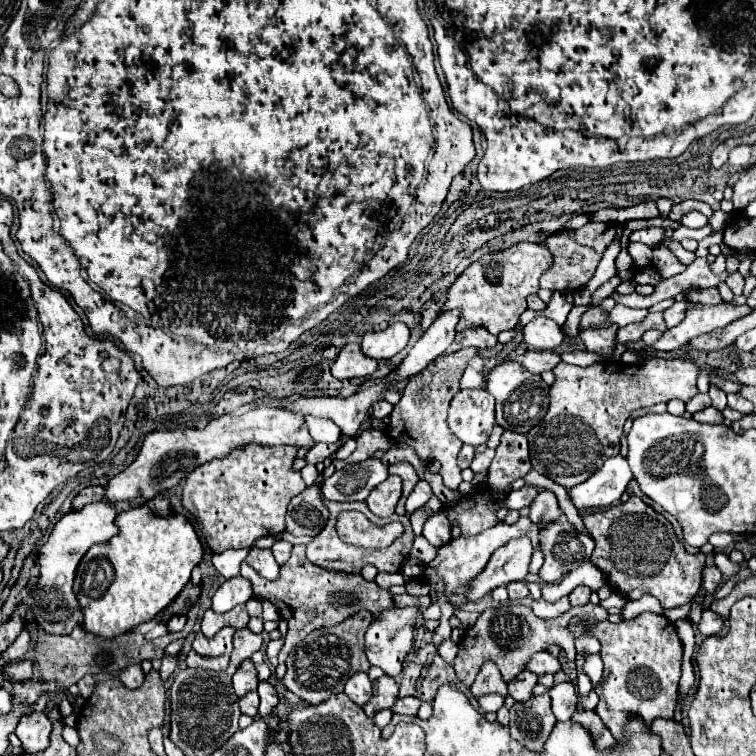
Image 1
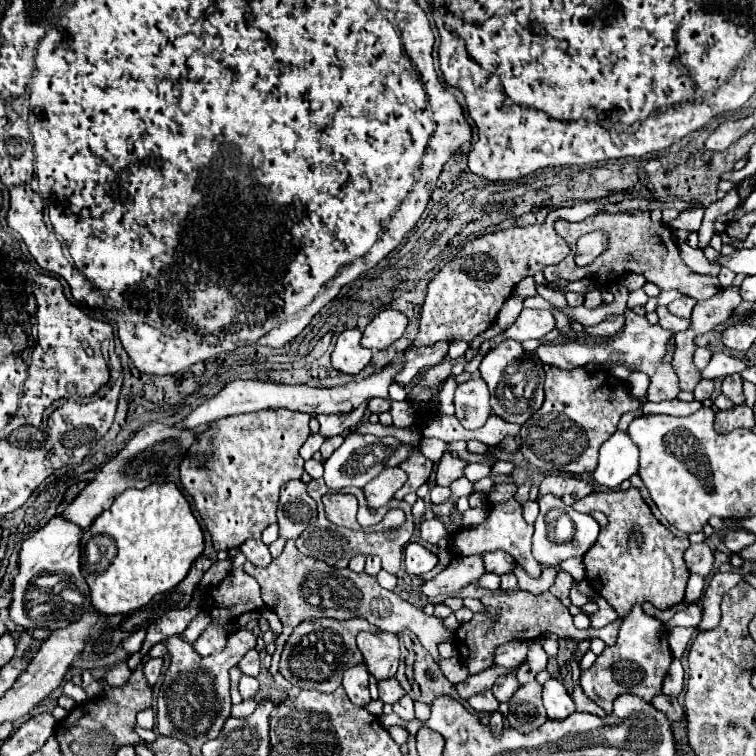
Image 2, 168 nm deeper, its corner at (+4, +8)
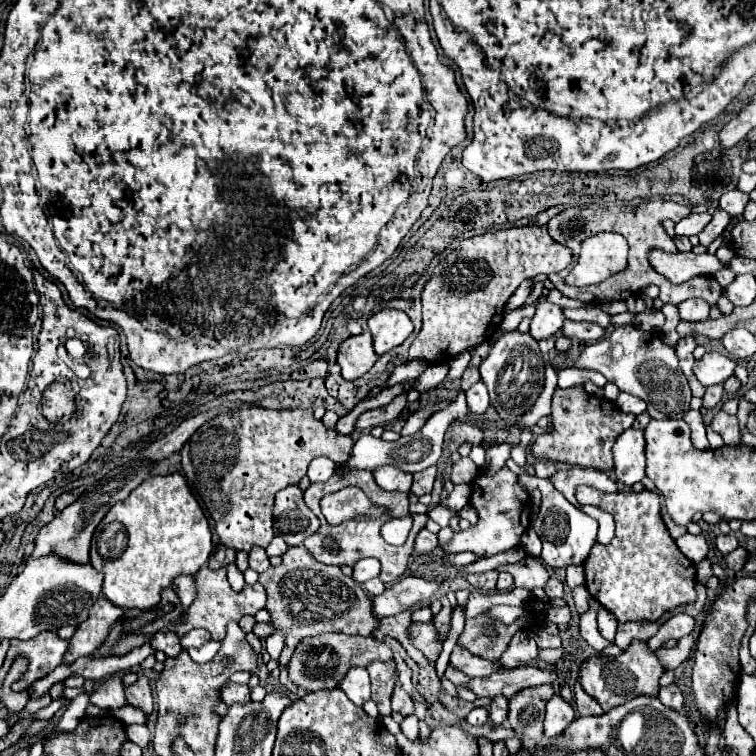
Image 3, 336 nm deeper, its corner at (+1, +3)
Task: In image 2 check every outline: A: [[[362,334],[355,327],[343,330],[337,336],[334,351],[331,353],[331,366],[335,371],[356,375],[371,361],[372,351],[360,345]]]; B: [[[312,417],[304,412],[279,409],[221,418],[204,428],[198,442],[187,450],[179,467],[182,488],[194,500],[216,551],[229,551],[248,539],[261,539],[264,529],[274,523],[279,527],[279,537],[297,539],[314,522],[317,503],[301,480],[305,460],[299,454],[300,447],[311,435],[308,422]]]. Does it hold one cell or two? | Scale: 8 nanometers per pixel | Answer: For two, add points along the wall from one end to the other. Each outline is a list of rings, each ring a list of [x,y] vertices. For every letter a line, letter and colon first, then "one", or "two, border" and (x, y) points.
A: one
B: two, border (300, 479), (290, 479), (279, 490), (276, 508), (277, 522)

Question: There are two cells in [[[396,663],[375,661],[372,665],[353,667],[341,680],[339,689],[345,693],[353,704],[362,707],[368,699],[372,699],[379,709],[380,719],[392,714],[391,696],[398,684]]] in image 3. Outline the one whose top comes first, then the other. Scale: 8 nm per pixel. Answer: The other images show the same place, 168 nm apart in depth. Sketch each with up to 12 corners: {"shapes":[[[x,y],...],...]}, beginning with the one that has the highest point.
{"shapes":[[[396,663],[367,666],[380,719],[392,714],[391,696],[398,684]],[[353,667],[339,689],[362,707],[372,696],[367,668]]]}

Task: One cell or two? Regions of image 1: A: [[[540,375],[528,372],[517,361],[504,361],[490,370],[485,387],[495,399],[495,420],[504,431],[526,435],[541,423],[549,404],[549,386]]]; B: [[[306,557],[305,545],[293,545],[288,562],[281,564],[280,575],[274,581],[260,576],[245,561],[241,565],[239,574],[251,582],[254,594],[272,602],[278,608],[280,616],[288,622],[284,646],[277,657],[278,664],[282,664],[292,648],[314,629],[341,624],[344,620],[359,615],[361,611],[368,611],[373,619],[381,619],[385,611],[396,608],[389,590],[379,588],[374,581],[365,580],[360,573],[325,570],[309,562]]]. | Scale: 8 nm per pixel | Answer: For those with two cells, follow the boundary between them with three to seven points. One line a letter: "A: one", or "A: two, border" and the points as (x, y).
A: one
B: one

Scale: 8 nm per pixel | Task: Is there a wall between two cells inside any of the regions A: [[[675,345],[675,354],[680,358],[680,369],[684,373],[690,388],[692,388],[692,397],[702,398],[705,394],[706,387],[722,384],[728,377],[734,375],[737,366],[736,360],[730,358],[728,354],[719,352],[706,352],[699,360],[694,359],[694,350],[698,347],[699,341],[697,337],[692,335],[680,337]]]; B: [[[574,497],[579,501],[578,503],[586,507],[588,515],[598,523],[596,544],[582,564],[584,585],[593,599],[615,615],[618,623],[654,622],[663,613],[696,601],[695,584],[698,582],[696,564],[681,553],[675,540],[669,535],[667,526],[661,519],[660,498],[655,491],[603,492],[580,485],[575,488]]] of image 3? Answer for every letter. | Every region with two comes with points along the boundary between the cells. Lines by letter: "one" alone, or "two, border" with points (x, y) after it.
A: two, border (695, 360), (692, 365), (692, 373), (705, 387)
B: two, border (586, 507), (590, 504), (606, 510), (614, 520), (614, 535), (610, 541), (596, 544)

